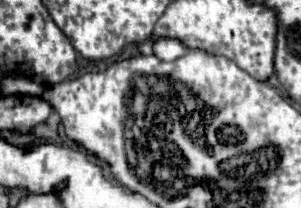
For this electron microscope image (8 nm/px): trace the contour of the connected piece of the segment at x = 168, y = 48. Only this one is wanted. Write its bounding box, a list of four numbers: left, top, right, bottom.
[152,39,188,61]

